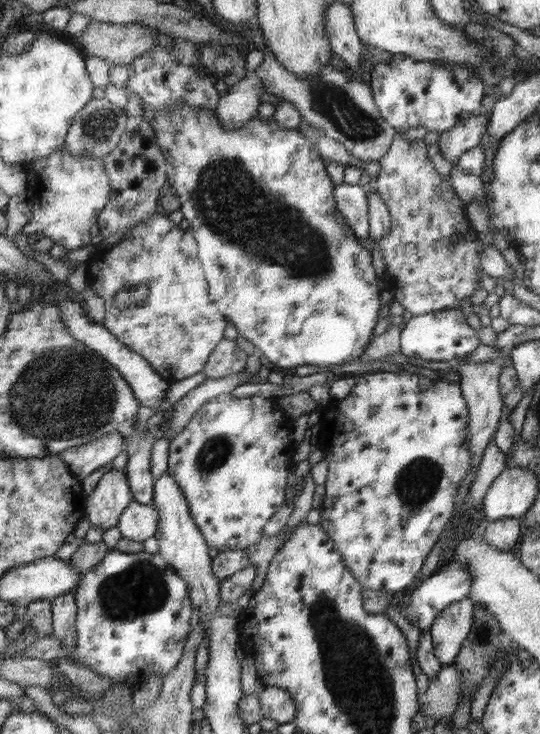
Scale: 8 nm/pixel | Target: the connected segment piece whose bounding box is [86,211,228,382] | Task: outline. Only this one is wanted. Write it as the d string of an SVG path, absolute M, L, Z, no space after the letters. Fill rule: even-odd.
M160 211L138 223L109 251L102 262L86 263L88 282L104 300L102 325L129 349L140 353L164 380L190 378L204 370L216 345L224 339L225 316L212 304L190 230L178 228ZM134 286L148 286L142 305L120 307L116 294Z

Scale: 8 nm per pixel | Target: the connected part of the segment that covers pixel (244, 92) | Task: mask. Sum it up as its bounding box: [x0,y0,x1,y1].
[214,75,266,131]

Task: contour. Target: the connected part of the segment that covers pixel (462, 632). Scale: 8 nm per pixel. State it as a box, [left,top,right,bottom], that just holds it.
[429,598,475,665]

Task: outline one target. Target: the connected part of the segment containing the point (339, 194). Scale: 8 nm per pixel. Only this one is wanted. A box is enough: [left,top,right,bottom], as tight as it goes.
[336,184,369,240]

